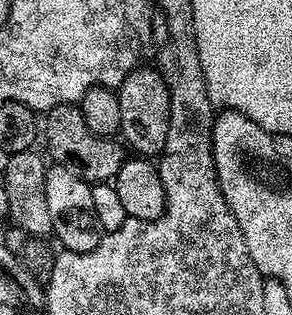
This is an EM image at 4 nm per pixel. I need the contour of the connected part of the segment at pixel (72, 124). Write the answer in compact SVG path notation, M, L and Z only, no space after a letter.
M62 104L48 111L43 122L43 138L49 141L49 150L53 153L54 163L74 170L84 182L96 184L109 182L117 177L122 162L127 157L127 150L120 141L113 138L101 138L87 124L81 115L81 107L77 104Z

